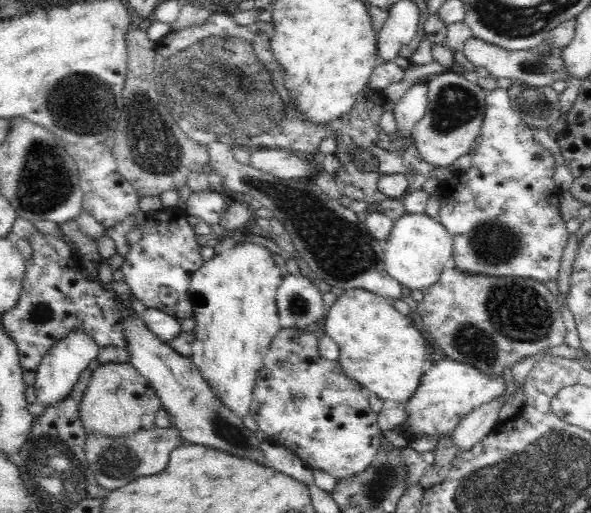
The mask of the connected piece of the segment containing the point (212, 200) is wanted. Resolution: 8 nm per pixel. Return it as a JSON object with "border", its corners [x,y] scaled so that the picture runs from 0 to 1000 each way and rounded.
{"border":[[[362,370],[325,374],[313,400],[318,419],[337,423],[355,439],[371,435],[386,398],[384,384]]]}

